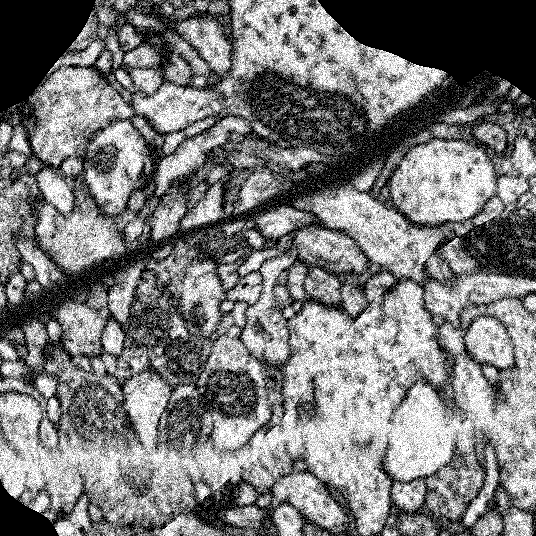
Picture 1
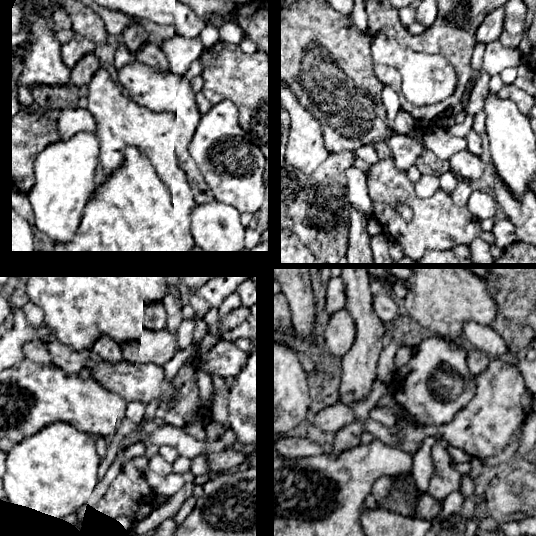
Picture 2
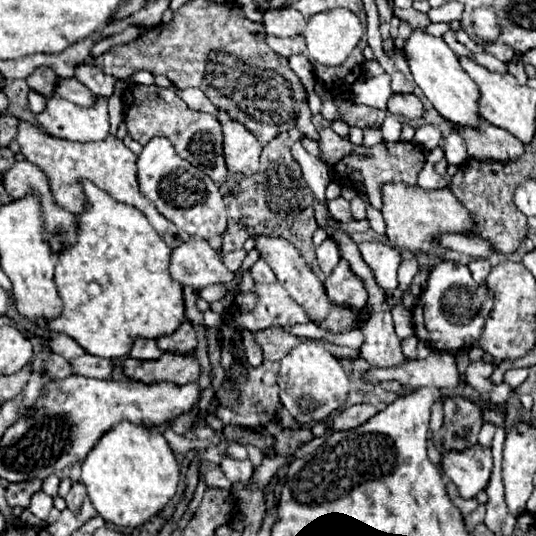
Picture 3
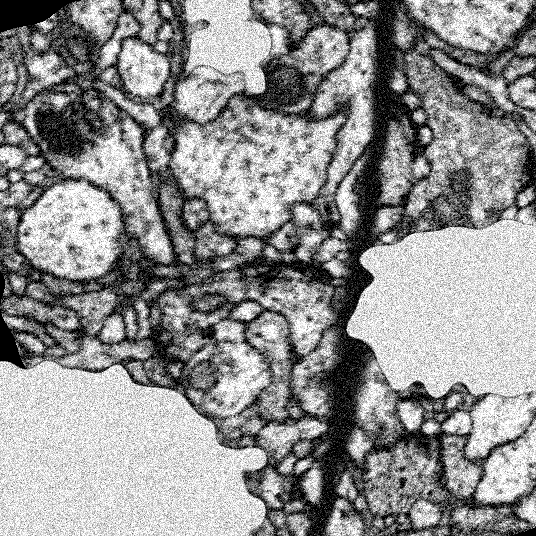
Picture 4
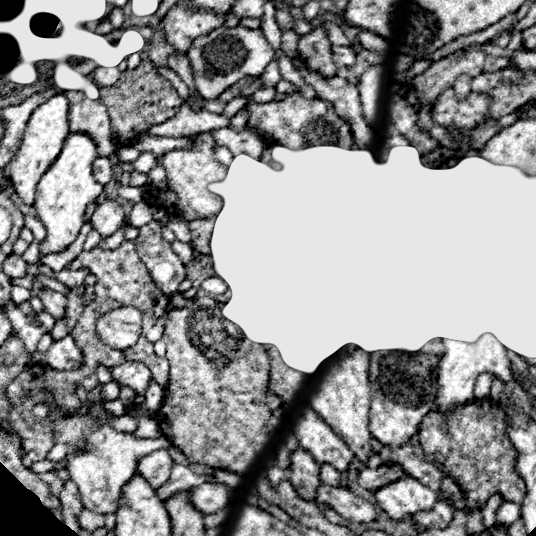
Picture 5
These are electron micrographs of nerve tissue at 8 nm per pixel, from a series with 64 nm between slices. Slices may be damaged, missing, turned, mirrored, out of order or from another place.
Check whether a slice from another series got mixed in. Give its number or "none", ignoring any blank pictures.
none

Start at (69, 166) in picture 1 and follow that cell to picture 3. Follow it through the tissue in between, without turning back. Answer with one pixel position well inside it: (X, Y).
(480, 269)

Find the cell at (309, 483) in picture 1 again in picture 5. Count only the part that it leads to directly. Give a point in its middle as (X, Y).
(313, 433)

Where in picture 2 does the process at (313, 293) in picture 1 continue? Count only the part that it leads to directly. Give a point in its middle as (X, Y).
(150, 316)

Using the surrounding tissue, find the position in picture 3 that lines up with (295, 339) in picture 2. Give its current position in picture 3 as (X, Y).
(305, 316)

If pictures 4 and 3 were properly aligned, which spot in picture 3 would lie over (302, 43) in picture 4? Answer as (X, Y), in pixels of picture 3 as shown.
(22, 205)

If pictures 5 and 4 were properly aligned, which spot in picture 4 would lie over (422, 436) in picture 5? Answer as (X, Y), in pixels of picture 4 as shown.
(299, 33)

